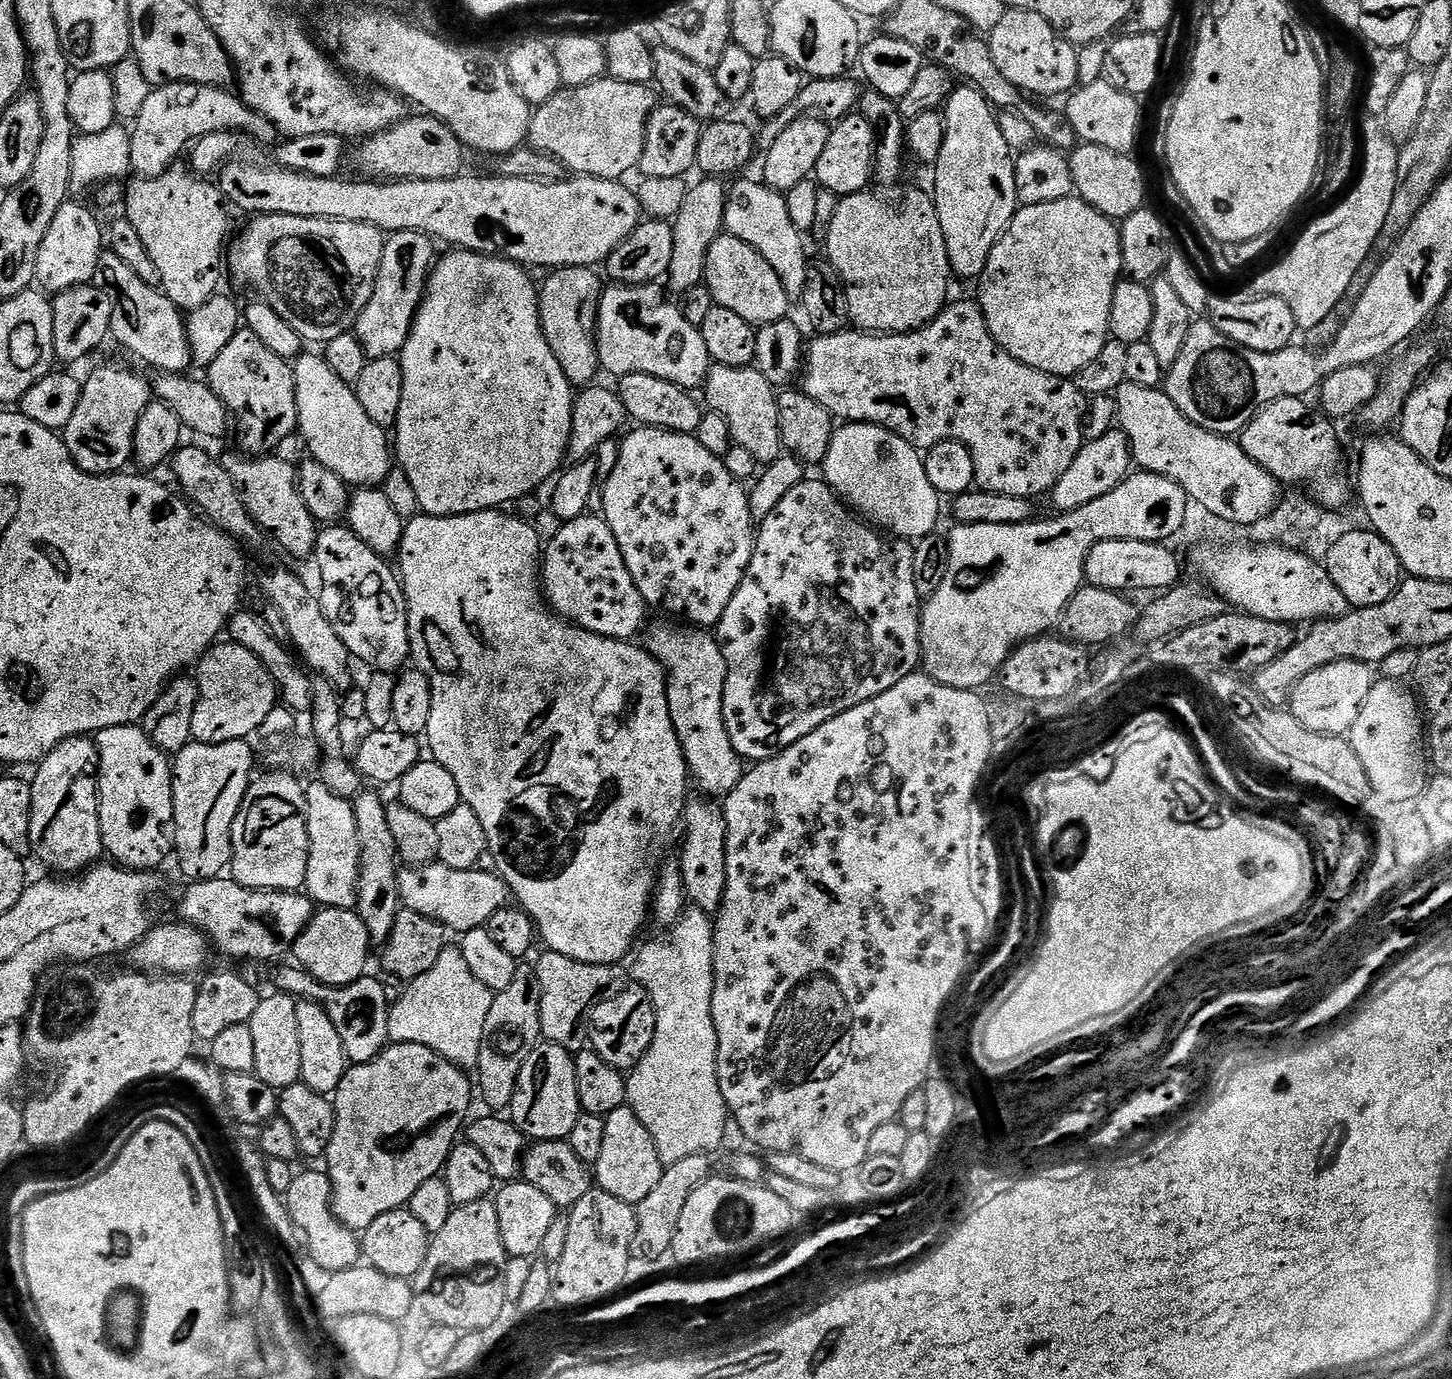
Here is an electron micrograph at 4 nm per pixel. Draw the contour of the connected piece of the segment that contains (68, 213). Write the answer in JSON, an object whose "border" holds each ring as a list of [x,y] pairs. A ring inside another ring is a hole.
{"border":[[[66,202],[58,214],[54,214],[54,222],[50,222],[50,230],[46,230],[46,238],[42,238],[42,246],[38,250],[36,284],[48,294],[92,283],[98,270],[98,258],[106,248],[106,236],[95,214],[80,204],[72,203]]]}

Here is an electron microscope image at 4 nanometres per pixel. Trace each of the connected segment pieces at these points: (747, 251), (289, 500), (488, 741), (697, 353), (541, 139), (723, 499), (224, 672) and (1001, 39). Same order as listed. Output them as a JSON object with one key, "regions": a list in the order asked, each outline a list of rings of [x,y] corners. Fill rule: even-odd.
{"regions":[[[[721,234],[710,246],[706,254],[706,270],[704,271],[704,283],[710,290],[717,308],[734,310],[746,322],[757,326],[778,322],[789,315],[790,301],[786,290],[782,290],[782,282],[778,274],[746,242],[727,234]]],[[[280,454],[259,458],[235,455],[223,457],[222,463],[226,474],[230,474],[230,482],[234,482],[234,490],[238,490],[238,498],[242,498],[242,506],[246,506],[248,513],[271,539],[273,536],[280,543],[286,555],[296,560],[304,560],[307,556],[309,559],[316,550],[318,525],[310,510],[306,510],[306,502],[302,502],[300,487],[296,484],[297,465],[283,460]]],[[[493,510],[490,512],[471,512],[462,518],[412,518],[407,521],[402,542],[398,549],[398,575],[403,583],[405,593],[408,597],[408,641],[412,647],[411,655],[414,657],[415,667],[424,673],[426,679],[432,681],[432,724],[440,727],[440,732],[433,731],[431,759],[439,760],[442,766],[454,774],[454,782],[458,782],[461,801],[469,804],[482,818],[482,830],[486,830],[488,839],[488,852],[496,855],[495,871],[501,880],[508,885],[513,897],[520,896],[519,907],[527,912],[531,920],[535,920],[536,927],[545,945],[550,946],[551,951],[561,952],[566,958],[574,958],[578,962],[590,962],[591,964],[614,964],[623,961],[624,952],[631,953],[637,943],[636,935],[644,924],[644,919],[649,919],[650,905],[654,899],[656,882],[658,879],[657,869],[665,863],[664,847],[672,836],[672,831],[677,831],[681,823],[686,801],[689,799],[688,784],[690,788],[690,773],[688,763],[684,760],[682,746],[678,742],[678,734],[674,730],[674,722],[670,718],[670,706],[668,705],[668,690],[664,668],[656,662],[656,659],[648,655],[648,649],[643,646],[631,648],[633,645],[627,640],[608,640],[593,632],[586,632],[583,628],[573,626],[571,623],[562,622],[561,617],[554,614],[551,607],[546,606],[546,596],[543,591],[538,590],[538,537],[535,527],[530,526],[529,521],[523,518],[511,520],[507,511]]],[[[613,283],[605,287],[600,294],[600,313],[596,319],[596,349],[600,359],[600,367],[613,378],[626,374],[654,374],[654,378],[666,378],[666,382],[674,382],[689,390],[696,390],[708,377],[710,361],[706,342],[702,342],[702,334],[698,328],[686,322],[683,311],[670,301],[664,300],[665,289],[651,284]]],[[[611,78],[581,88],[561,87],[554,98],[533,111],[527,143],[537,152],[553,156],[569,173],[620,180],[631,168],[639,169],[646,122],[658,103],[655,95],[647,84],[627,84]]],[[[636,426],[633,429],[633,432],[625,440],[623,438],[619,441],[620,453],[617,466],[614,467],[614,472],[610,474],[608,480],[603,481],[604,509],[602,509],[602,515],[610,526],[610,530],[614,530],[614,539],[618,542],[618,550],[622,550],[626,570],[630,570],[630,578],[634,578],[634,586],[638,586],[638,594],[642,594],[645,605],[649,609],[657,608],[660,612],[669,612],[672,615],[669,617],[675,618],[677,621],[687,622],[689,625],[705,630],[711,629],[713,626],[719,625],[726,606],[730,606],[730,598],[734,598],[734,594],[750,566],[752,548],[756,545],[758,528],[750,514],[748,492],[743,483],[736,480],[734,474],[730,474],[730,470],[726,470],[723,459],[710,454],[710,450],[706,450],[706,446],[702,446],[702,442],[698,442],[695,434],[687,436],[670,430],[643,426]]],[[[217,642],[200,657],[194,668],[194,679],[198,686],[198,706],[194,706],[192,740],[198,744],[221,744],[231,740],[248,740],[251,732],[259,733],[266,716],[278,705],[278,693],[274,678],[266,666],[250,650],[235,642]]],[[[1008,8],[1002,14],[1002,22],[998,22],[998,26],[987,33],[986,39],[994,66],[998,66],[1003,76],[1009,82],[1014,82],[1014,86],[1018,86],[1029,97],[1064,98],[1080,84],[1077,45],[1059,36],[1054,26],[1042,18],[1042,14],[1021,8]]]]}

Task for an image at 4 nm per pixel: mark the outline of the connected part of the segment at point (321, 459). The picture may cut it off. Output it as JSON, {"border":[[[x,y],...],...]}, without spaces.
{"border":[[[301,354],[294,361],[296,374],[296,409],[298,410],[299,435],[304,435],[304,444],[308,447],[307,455],[317,460],[326,470],[334,470],[338,478],[342,478],[353,489],[374,488],[383,485],[385,478],[394,467],[394,452],[390,447],[389,433],[378,422],[371,420],[362,410],[362,402],[358,402],[353,385],[342,382],[334,370],[325,362],[323,355],[308,356]]]}

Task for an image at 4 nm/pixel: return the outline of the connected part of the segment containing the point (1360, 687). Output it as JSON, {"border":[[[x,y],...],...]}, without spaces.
{"border":[[[1336,660],[1326,667],[1320,667],[1316,671],[1311,671],[1300,683],[1296,684],[1295,690],[1289,696],[1288,708],[1292,716],[1298,718],[1300,725],[1314,733],[1326,733],[1328,736],[1347,735],[1358,718],[1361,706],[1368,697],[1369,690],[1372,689],[1374,676],[1371,676],[1371,667],[1356,660]]]}

